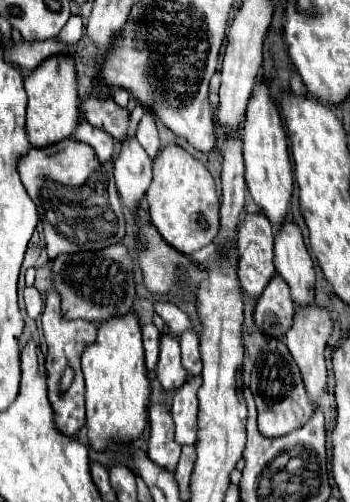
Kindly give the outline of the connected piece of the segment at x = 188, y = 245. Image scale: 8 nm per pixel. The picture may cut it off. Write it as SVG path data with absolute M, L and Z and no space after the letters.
M176 143L166 145L154 159L154 179L146 191L150 219L160 235L178 251L190 255L212 243L220 225L216 183L206 165Z

